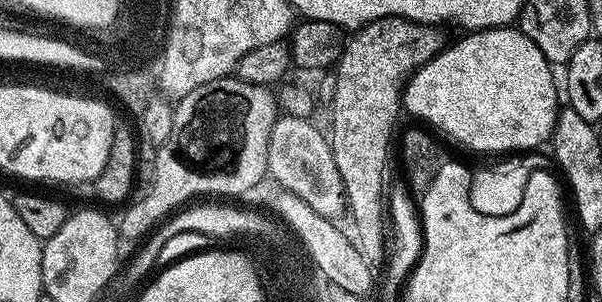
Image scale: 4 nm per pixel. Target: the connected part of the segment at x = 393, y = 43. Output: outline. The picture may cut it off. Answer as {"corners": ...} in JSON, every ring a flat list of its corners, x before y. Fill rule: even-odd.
{"corners":[[396,16,391,18,376,18,373,22,369,22,366,26,360,27,346,41,345,51,341,53,341,61,335,67,337,73,337,83,333,86,333,134,331,133,331,143,333,147,333,154,335,158,335,165,339,170,339,174,343,180,343,188,345,189,345,196,348,202,348,217,353,217,353,230,355,241,359,252,364,258,376,260,376,258,384,259,387,254,387,242,385,246,385,169,389,166,389,145,394,145,395,134,393,138,393,129,397,126,397,117,403,114,403,95,406,85,410,78,416,74,420,66,426,66,428,62,437,54,440,54,447,45,447,39,440,34,438,27,433,24,426,24,424,22,413,22,409,18,398,18]]}

